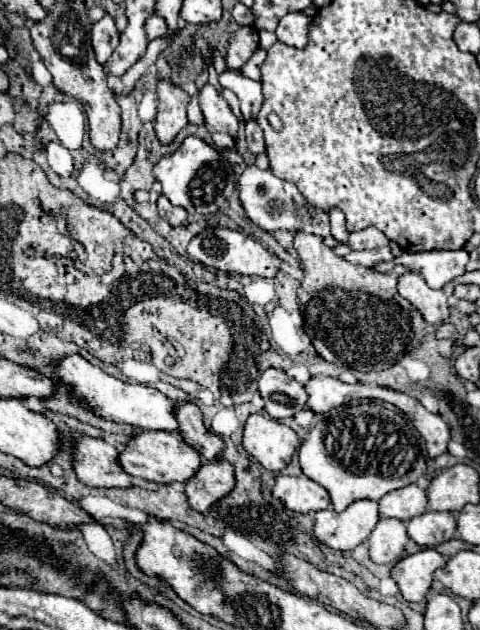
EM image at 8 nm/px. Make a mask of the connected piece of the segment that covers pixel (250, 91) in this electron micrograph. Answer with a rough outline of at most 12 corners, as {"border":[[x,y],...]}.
{"border":[[233,72],[219,74],[237,94],[245,120],[263,106],[261,82]]}

